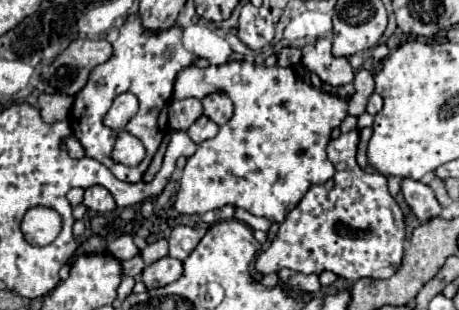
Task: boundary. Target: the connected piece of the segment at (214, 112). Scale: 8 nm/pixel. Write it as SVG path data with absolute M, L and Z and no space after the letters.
M210 93L210 97L202 99L204 105L204 115L216 121L218 125L224 125L232 117L232 101L226 97L226 93Z

